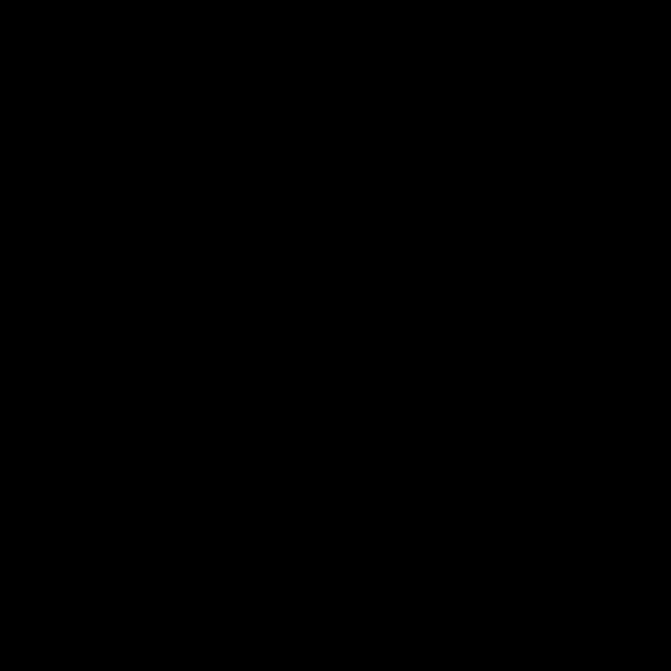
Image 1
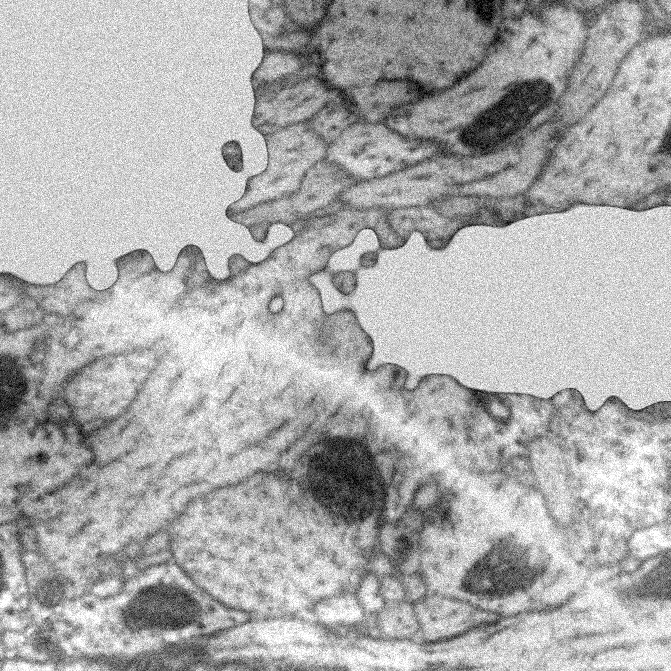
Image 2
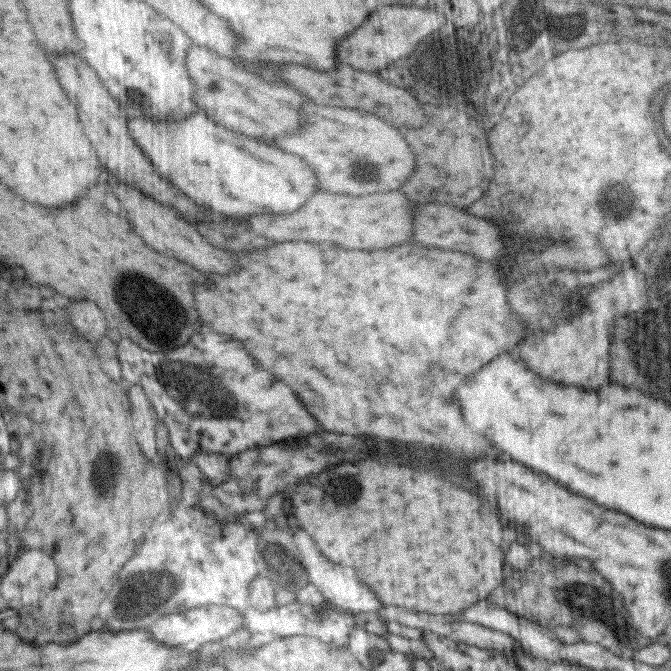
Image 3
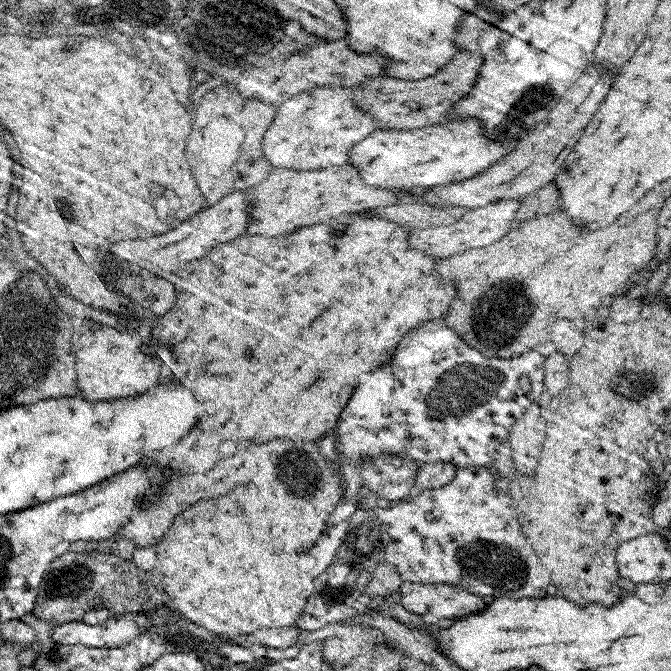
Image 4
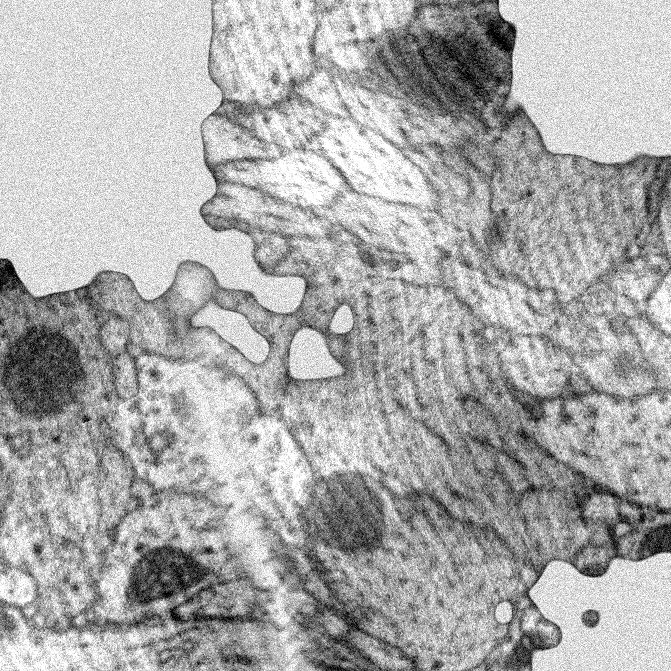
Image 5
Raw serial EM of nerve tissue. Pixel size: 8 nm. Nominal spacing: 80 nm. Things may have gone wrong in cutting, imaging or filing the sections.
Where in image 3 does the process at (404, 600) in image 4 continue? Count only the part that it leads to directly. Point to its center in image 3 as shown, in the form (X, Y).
(204, 625)

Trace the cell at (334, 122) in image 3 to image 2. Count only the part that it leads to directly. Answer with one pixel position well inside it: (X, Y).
(272, 167)

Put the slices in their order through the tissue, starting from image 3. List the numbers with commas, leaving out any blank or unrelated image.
3, 4, 5, 2

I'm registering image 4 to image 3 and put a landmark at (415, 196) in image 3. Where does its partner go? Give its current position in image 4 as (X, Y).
(264, 176)

